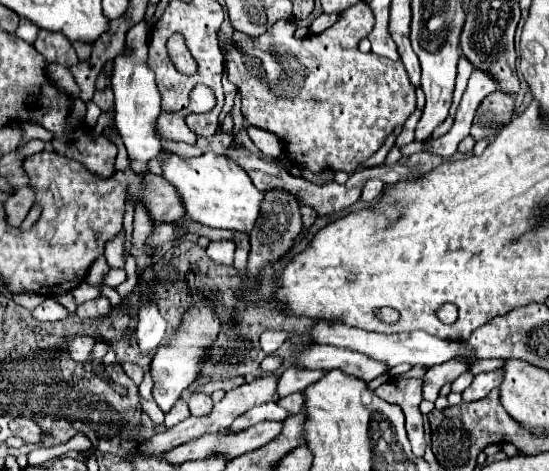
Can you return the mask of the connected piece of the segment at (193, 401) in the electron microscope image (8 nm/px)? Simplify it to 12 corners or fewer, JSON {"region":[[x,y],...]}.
{"region":[[206,394],[188,400],[192,416],[210,414],[214,402]]}

